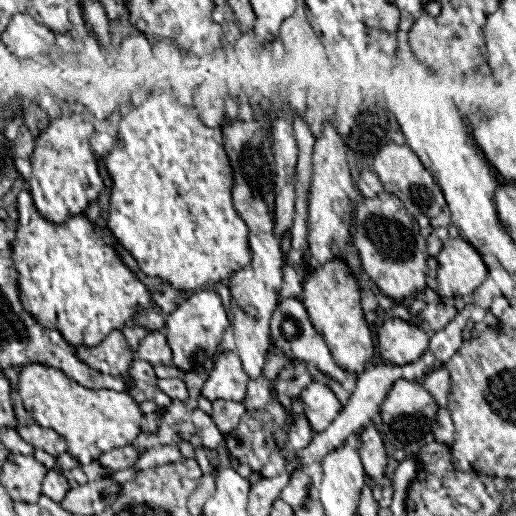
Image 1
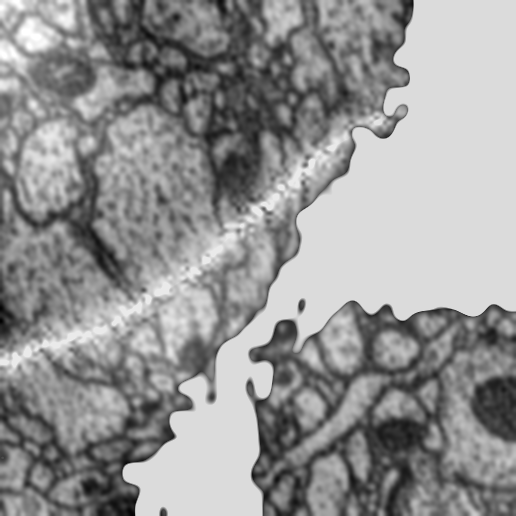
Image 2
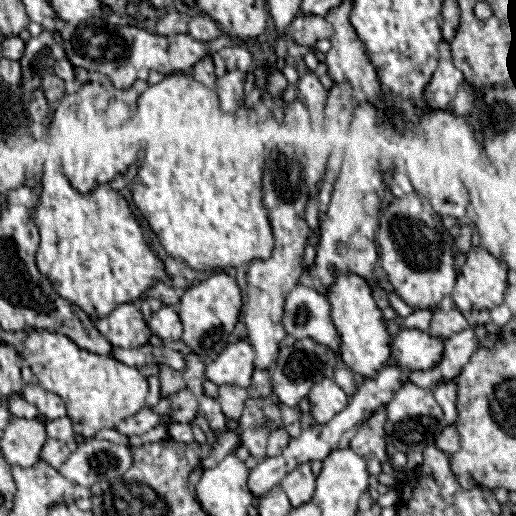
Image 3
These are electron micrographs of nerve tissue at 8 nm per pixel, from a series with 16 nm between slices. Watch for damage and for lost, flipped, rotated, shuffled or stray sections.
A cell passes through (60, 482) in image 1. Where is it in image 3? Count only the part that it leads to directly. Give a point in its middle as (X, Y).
(55, 452)

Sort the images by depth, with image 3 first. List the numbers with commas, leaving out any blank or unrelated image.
3, 2, 1

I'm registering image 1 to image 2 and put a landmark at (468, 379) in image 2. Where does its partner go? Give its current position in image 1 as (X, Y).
(478, 370)

